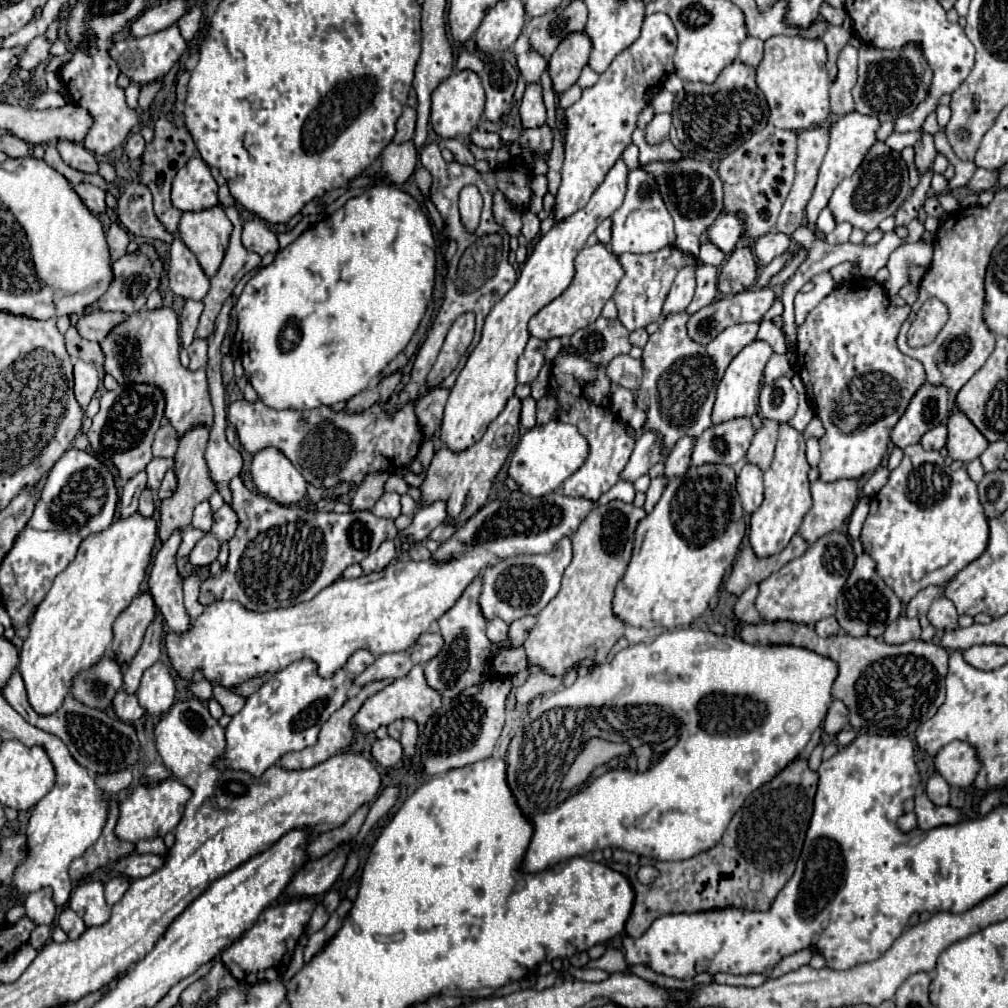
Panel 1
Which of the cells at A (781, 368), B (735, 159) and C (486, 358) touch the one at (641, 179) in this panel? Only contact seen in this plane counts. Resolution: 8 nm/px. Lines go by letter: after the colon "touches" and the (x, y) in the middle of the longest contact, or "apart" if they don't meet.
A: apart
B: apart
C: touches (624, 194)

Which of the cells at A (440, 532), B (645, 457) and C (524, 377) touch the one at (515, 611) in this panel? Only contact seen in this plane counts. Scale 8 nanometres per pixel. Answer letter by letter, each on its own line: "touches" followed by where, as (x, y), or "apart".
A: apart
B: apart
C: apart

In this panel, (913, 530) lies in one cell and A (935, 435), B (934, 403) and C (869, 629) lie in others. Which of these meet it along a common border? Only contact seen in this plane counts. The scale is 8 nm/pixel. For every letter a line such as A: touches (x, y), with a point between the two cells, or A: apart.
A: touches (926, 448)
B: touches (911, 445)
C: touches (882, 579)

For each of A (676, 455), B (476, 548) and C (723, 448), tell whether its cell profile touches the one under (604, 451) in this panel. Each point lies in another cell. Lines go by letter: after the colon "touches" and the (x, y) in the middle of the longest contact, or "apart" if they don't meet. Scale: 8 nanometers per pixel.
A: apart
B: touches (585, 497)
C: apart

